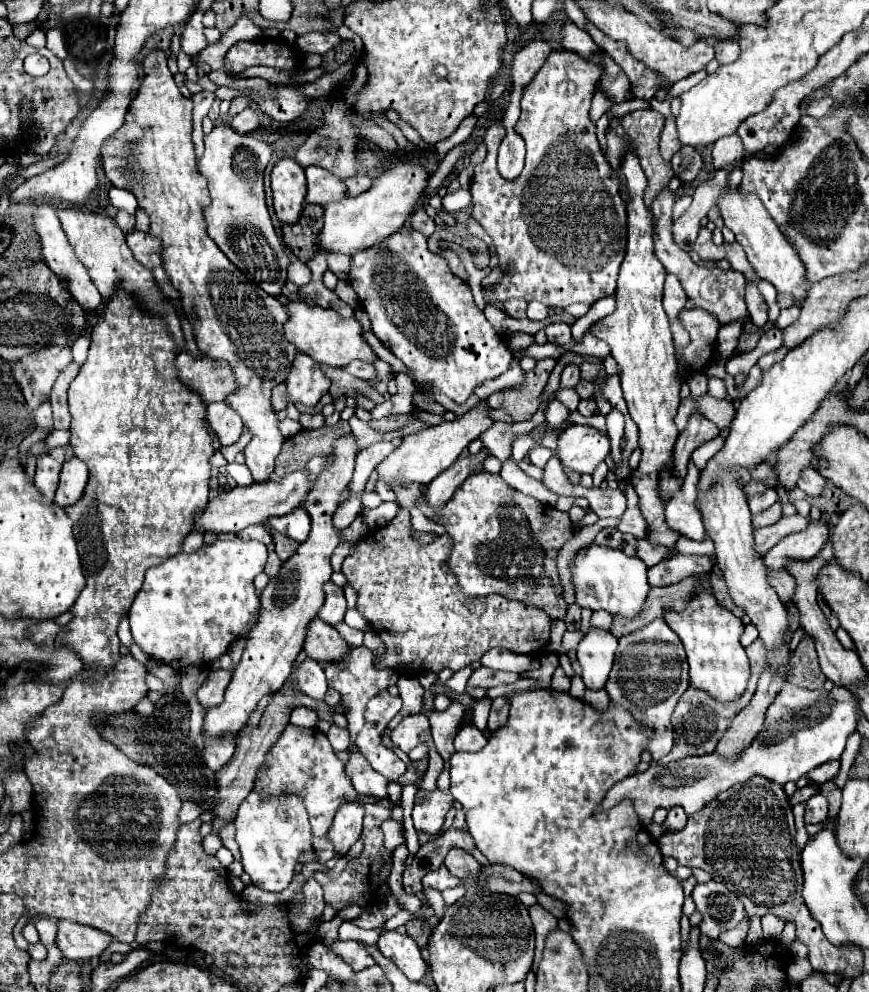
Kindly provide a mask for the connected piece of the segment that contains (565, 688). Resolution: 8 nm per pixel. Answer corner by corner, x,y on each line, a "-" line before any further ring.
560,666
557,667
553,674
551,689
555,689
555,691
561,692
568,692
570,689
570,678
565,675

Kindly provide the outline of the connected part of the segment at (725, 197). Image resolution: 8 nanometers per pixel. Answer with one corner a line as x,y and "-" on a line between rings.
725,189
725,193
717,201
717,207
721,209
725,225
735,233
737,243
743,245
743,249
749,257
749,263
753,265
757,275
761,279
769,281
779,293
793,295
797,305
803,305
807,291
811,287
811,283
805,277
805,265
801,265
797,251
783,237
783,233
775,225
775,221
769,217
769,213
761,205
761,201
755,195
741,195
737,189
733,189
733,191

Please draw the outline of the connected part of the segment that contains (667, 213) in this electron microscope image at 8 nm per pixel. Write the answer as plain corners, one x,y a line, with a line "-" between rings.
667,185
665,189
661,189
657,193
657,197
653,199
653,219
655,219
655,229
653,229
653,239
655,239
655,255
657,259
663,263
663,267
667,269
667,273
675,273
687,293
687,297
695,303
695,307
701,307
705,311
709,311
711,315
717,317
717,321
721,325
727,325
727,323
733,323
737,319
743,319
743,331
745,333
759,333
761,327
757,327
751,317
749,317
749,311
745,307
745,279
741,273
729,269
729,271
723,271
723,269
707,269
707,267
701,267
701,265
695,265
691,255
683,249
679,249
679,245
669,237
669,225
673,225
671,221
671,213
673,213
673,203
677,201
677,193
671,191

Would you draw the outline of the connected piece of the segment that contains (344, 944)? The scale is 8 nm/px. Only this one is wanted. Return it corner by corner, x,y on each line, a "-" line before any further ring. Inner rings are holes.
337,941
337,943
331,945
331,949
337,955
341,955
355,971
361,971
361,969
375,965
373,957
367,951
367,945
363,945
359,941

